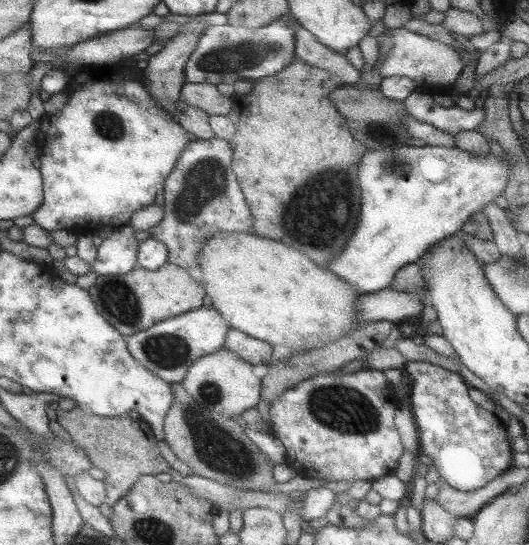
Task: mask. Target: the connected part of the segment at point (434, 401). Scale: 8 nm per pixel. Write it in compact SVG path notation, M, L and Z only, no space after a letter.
M409 361L405 365L406 374L411 379L410 406L415 419L418 435L419 453L425 454L440 474L440 478L449 486L463 492L474 491L487 484L488 480L500 475L510 466L510 439L505 431L505 425L487 410L483 410L469 395L464 378L450 369L428 362Z

